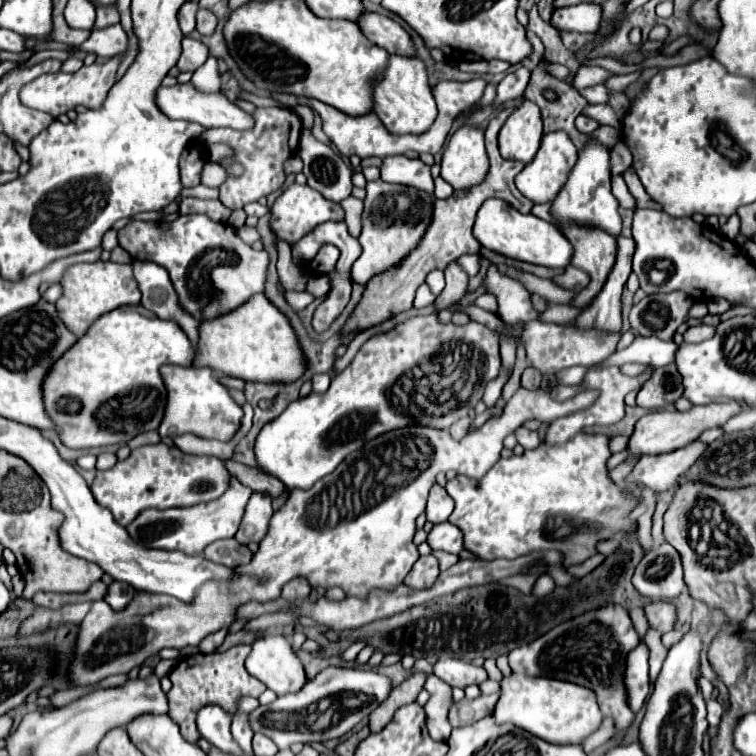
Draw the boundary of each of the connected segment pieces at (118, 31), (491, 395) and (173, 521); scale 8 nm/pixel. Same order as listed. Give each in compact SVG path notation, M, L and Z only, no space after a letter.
M120 23L104 27L104 29L96 29L92 31L90 39L86 43L80 45L80 49L84 51L92 51L98 57L114 57L118 53L122 53L122 49L126 49L126 33L122 29Z
M502 367L500 369L500 373L498 373L498 377L496 379L492 379L488 385L486 385L486 391L484 391L484 403L486 403L486 407L490 409L490 407L494 407L494 403L498 401L498 397L500 397L500 391L502 391L502 387L504 387L504 383L508 381L508 377L512 375L512 371L508 371L506 367Z
M230 475L228 491L218 497L218 501L186 507L186 509L144 509L128 527L126 531L134 533L134 541L154 549L178 549L190 555L198 555L204 551L206 545L218 539L234 537L250 497L250 489L242 485L234 475Z

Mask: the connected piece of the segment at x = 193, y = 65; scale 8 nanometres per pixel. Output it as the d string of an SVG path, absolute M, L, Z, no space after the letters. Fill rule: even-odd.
M192 37L182 39L182 55L178 59L178 69L180 71L196 71L208 57L208 47L202 45L200 41Z

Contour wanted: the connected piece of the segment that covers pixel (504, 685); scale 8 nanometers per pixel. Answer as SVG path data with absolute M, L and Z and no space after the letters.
M512 673L500 681L500 697L494 707L498 725L512 723L548 743L580 743L602 723L602 713L590 689L550 677L532 677Z

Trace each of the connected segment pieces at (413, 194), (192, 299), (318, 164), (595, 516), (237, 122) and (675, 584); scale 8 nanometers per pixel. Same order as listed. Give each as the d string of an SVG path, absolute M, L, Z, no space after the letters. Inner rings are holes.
M382 179L366 183L366 199L362 213L362 233L358 237L362 245L362 255L352 265L352 279L356 283L368 283L368 279L380 271L386 271L390 265L396 265L404 253L410 253L414 245L418 245L418 237L426 231L432 213L432 197L430 203L422 199L422 193L406 187L406 185L390 185ZM402 195L402 209L400 209Z
M180 215L174 221L132 221L124 229L118 231L120 247L130 253L132 259L148 259L154 261L170 273L174 289L178 293L178 301L186 313L190 313L196 321L210 321L220 315L226 315L240 305L244 305L252 295L264 293L266 287L266 271L268 271L268 253L262 249L254 249L244 243L238 231L230 223L216 223L208 215Z
M306 129L300 137L298 155L304 161L302 173L308 179L308 187L320 191L328 201L334 203L340 203L352 195L352 169L342 161L338 151L316 141Z
M580 433L566 445L550 447L544 443L538 449L524 451L522 455L498 459L496 465L490 467L480 479L458 475L446 483L446 491L456 503L450 523L464 533L466 549L476 553L480 559L514 559L534 549L562 549L562 553L570 553L570 565L582 563L596 553L596 543L600 539L608 539L614 533L626 533L626 529L634 525L634 521L628 517L630 513L622 513L622 505L626 505L622 487L614 485L608 477L608 457L610 451L606 435Z
M176 83L172 87L158 87L156 91L156 105L158 109L168 117L168 119L182 119L182 121L192 121L200 123L202 127L230 127L230 129L248 129L252 125L250 115L238 109L230 99L226 99L222 93L200 93L196 91L190 83Z
M670 543L652 549L640 561L632 583L640 591L640 595L648 599L676 599L682 591L686 591L680 553Z

